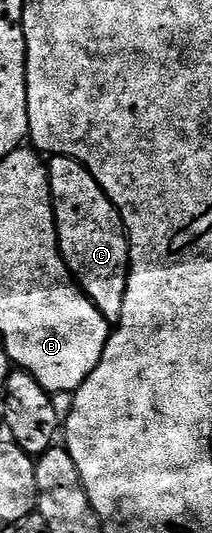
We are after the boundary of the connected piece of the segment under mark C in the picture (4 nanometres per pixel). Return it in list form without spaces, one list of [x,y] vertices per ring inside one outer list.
[[[54,155],[47,164],[60,255],[76,286],[100,310],[102,317],[109,321],[119,320],[128,284],[128,233],[122,217],[98,181],[94,181],[87,167],[79,161]]]

